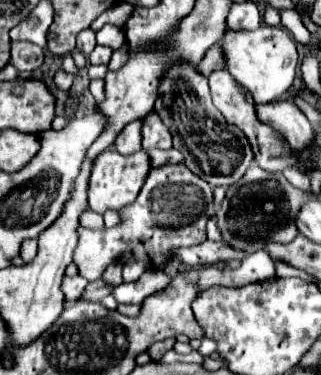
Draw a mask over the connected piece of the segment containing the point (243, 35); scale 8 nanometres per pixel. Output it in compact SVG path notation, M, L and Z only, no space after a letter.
M262 24L258 30L230 30L226 28L224 38L218 42L222 48L222 56L226 60L226 70L236 78L238 84L242 84L246 90L250 90L254 102L264 104L282 98L288 88L294 82L296 66L298 66L298 52L296 42L292 40L292 34L282 26L266 26Z

